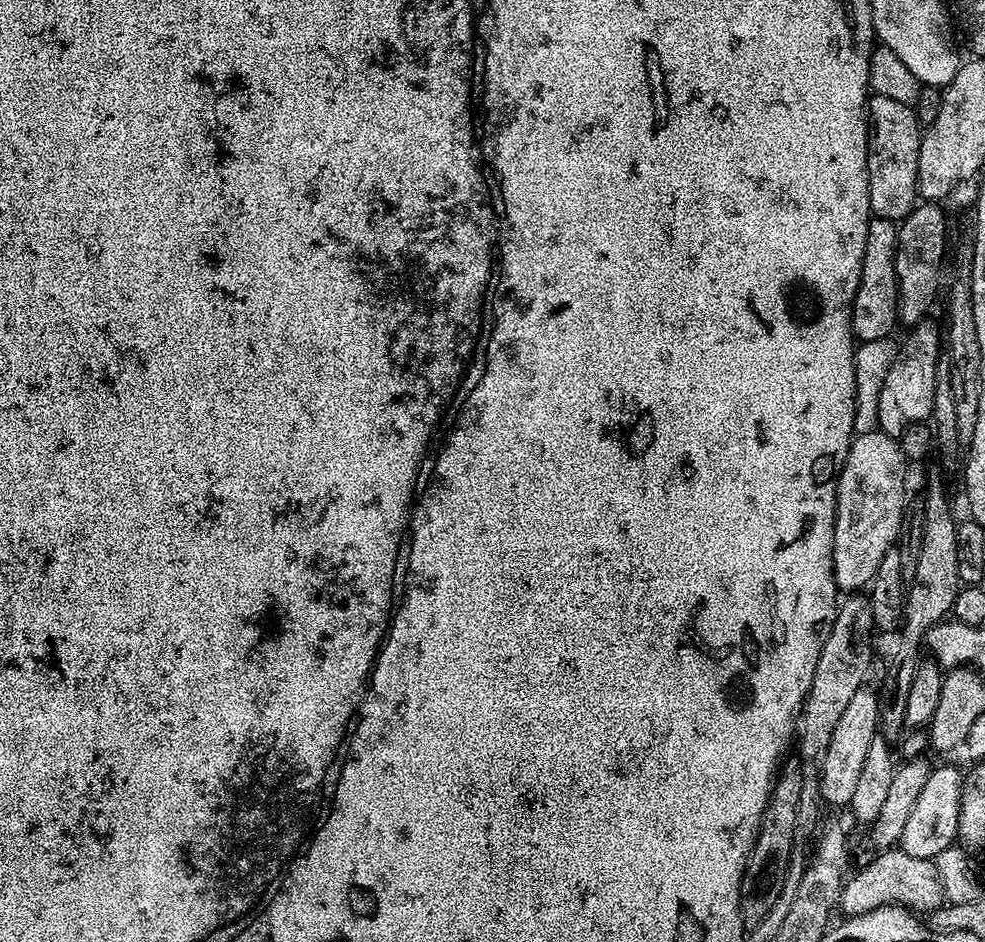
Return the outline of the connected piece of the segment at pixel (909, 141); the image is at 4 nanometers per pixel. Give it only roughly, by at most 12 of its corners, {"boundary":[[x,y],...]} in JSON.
{"boundary":[[868,101],[873,213],[918,203],[922,125],[911,104]]}

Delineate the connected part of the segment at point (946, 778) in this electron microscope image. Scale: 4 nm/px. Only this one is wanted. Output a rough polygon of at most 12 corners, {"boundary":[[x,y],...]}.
{"boundary":[[933,767],[900,844],[935,861],[957,843],[965,789]]}

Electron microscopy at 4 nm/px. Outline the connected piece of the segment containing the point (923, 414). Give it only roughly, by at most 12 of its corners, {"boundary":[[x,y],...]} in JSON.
{"boundary":[[923,323],[878,400],[879,431],[898,438],[935,406],[939,330]]}

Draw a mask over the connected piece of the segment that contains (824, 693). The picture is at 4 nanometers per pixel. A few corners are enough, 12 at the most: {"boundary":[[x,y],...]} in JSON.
{"boundary":[[839,607],[802,709],[802,752],[823,761],[872,662],[872,612]]}

